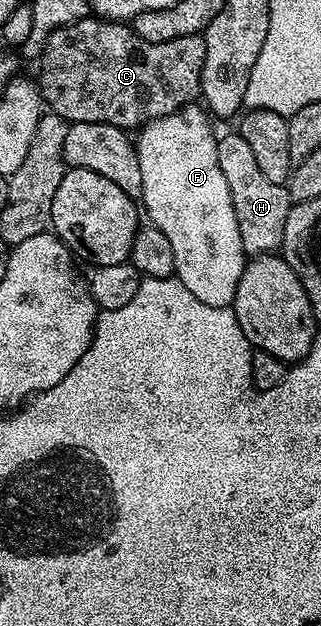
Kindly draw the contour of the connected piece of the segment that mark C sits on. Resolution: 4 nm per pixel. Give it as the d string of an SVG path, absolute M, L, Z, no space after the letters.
M87 16L52 31L46 37L46 45L40 51L42 67L38 70L36 81L49 113L59 114L67 124L99 122L130 132L134 130L133 126L141 128L154 118L177 113L201 95L205 47L206 39L202 34L152 44L121 21Z

